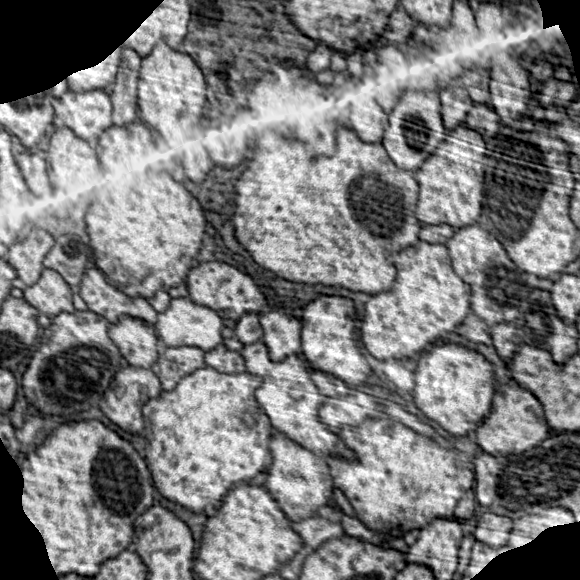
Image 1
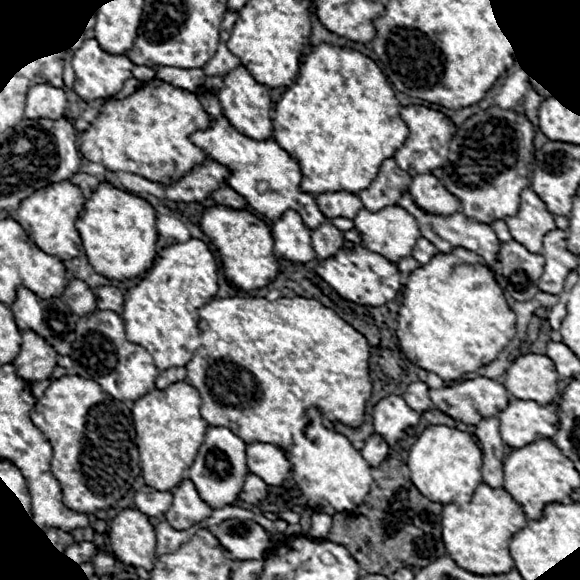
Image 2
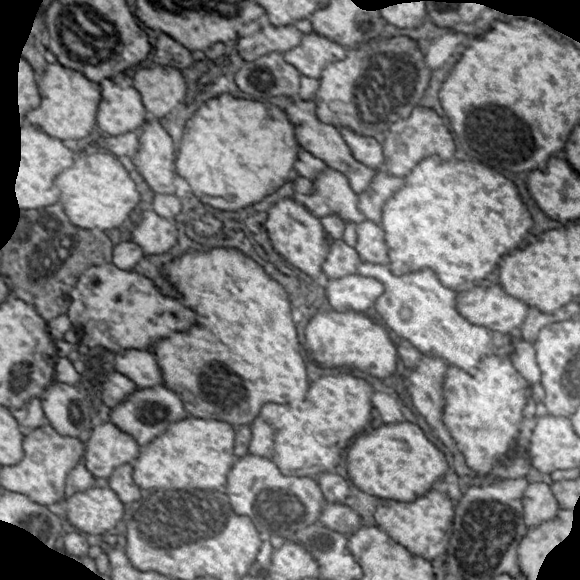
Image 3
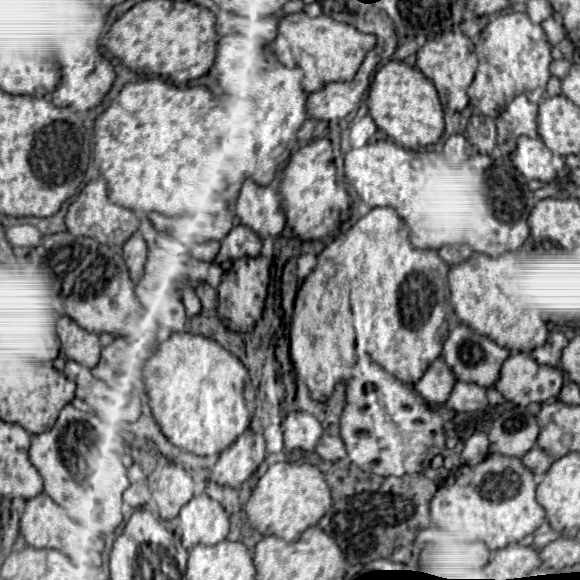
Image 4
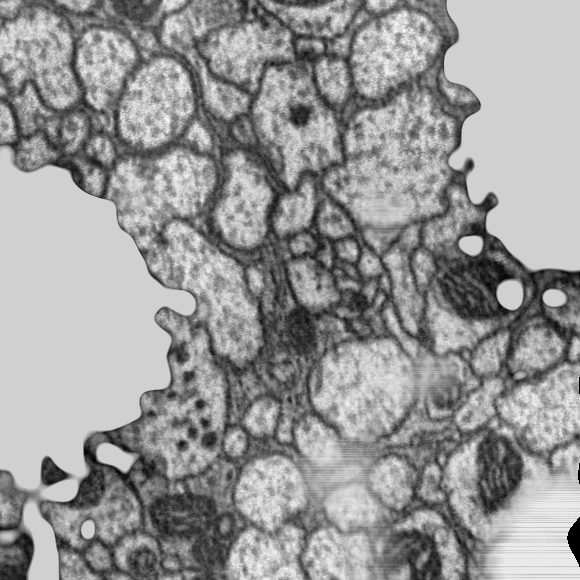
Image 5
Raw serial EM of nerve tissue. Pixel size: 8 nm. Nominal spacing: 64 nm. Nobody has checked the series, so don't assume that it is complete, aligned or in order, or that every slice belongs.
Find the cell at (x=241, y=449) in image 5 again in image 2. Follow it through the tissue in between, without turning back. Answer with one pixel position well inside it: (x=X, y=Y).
(x=376, y=451)

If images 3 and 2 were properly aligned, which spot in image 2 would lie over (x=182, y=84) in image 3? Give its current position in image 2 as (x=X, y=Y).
(x=531, y=355)

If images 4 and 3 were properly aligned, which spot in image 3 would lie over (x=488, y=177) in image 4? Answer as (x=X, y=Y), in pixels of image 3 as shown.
(x=299, y=505)

